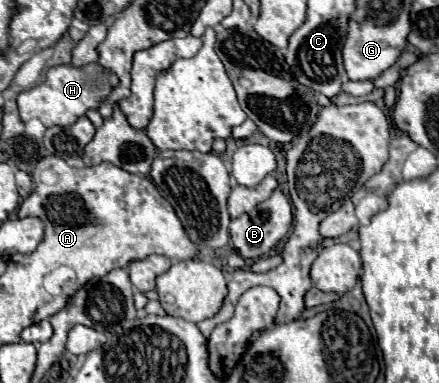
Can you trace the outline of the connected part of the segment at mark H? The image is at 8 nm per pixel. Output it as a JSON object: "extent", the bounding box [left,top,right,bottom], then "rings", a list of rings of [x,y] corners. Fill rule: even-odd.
{"extent":[18,63,118,127],"rings":[[[90,63],[82,69],[74,69],[70,65],[58,65],[52,67],[46,75],[46,81],[42,85],[36,85],[28,91],[22,91],[18,95],[18,111],[20,119],[28,123],[30,119],[40,119],[46,127],[54,125],[72,125],[78,121],[88,109],[96,109],[102,99],[110,95],[110,91],[116,87],[118,79],[108,69],[100,67],[98,63]]]}

